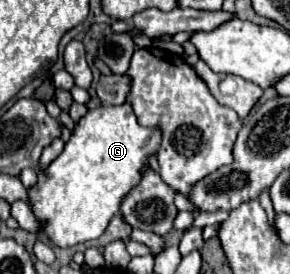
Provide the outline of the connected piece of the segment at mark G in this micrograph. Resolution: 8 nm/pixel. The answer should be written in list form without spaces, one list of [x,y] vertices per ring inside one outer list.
[[[131,103],[123,105],[101,105],[89,111],[75,127],[69,143],[63,153],[49,165],[49,169],[37,169],[37,185],[29,189],[31,207],[35,215],[45,221],[43,233],[59,247],[73,247],[89,239],[97,239],[107,229],[109,221],[119,213],[119,205],[125,195],[137,187],[141,181],[141,173],[149,167],[149,157],[157,153],[161,145],[161,129],[159,127],[141,127],[131,109]]]

